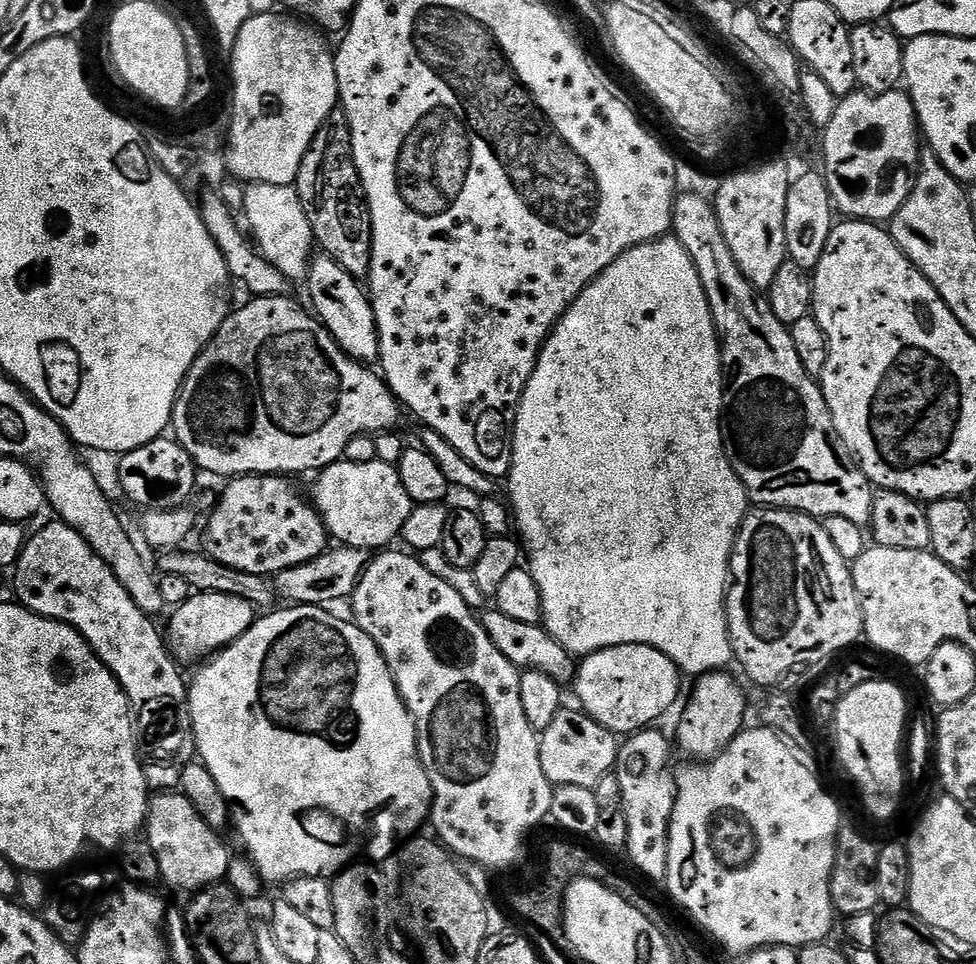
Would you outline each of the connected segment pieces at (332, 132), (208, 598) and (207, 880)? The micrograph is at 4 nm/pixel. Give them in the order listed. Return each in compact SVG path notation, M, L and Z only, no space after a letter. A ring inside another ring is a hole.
M343 111L331 112L318 134L314 134L314 142L310 142L306 158L302 158L294 187L319 251L334 258L346 274L367 277L372 257L372 216L368 213L368 198L356 169L352 135Z
M196 592L189 596L186 603L171 613L166 628L168 651L181 665L188 664L195 656L215 653L232 644L258 619L255 604L246 602L246 598L234 598L230 594L217 592Z
M156 794L150 800L150 815L146 821L146 843L152 848L153 854L157 858L160 867L161 881L165 881L176 892L188 892L187 894L195 894L202 888L208 888L211 884L219 884L225 879L228 871L228 861L230 859L230 851L226 845L220 841L221 833L215 828L201 820L195 814L187 814L188 816L180 816L176 820L176 832L172 832L172 808L188 808L188 799L179 794Z

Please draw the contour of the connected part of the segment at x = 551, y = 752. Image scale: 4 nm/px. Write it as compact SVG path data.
M561 707L560 712L554 714L554 722L550 722L550 726L546 726L546 730L539 733L542 774L546 774L548 781L556 788L582 786L593 789L598 782L602 782L602 778L606 778L608 772L615 769L616 755L620 753L621 741L617 733L606 730L606 726L594 722L594 718L587 716L584 711L573 708Z

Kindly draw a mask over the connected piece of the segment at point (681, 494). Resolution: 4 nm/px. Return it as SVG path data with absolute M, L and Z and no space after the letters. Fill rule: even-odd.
M675 235L661 236L658 240L651 240L645 244L634 246L626 250L598 278L594 278L578 294L576 301L564 311L564 316L552 328L548 340L540 348L540 357L534 366L534 374L530 374L530 382L526 382L524 392L520 395L520 408L516 412L516 426L512 429L512 465L506 477L508 483L507 503L510 505L515 531L520 531L523 551L526 553L526 567L534 582L538 582L538 594L542 598L542 627L550 633L558 643L572 653L573 657L583 658L594 654L598 650L606 650L610 646L626 646L627 644L641 644L654 646L654 650L662 650L666 658L670 658L685 677L699 678L707 672L718 672L727 669L733 663L732 643L728 637L728 609L726 607L726 593L730 583L730 565L732 563L732 548L736 544L736 535L744 525L744 518L750 511L748 492L742 486L734 466L730 466L730 458L726 458L724 439L720 429L720 411L724 405L724 389L726 377L720 354L720 338L716 335L716 323L712 321L712 311L706 298L706 290L702 290L702 278L698 278L698 270L694 262L690 262L690 254L677 242Z

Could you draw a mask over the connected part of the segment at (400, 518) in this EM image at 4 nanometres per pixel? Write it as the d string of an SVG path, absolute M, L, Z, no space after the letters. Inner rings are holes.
M341 458L323 469L316 478L311 499L324 519L329 537L340 546L365 550L387 549L391 545L388 543L399 537L414 507L410 494L406 494L406 486L402 486L400 469L395 464L377 459L350 462Z

